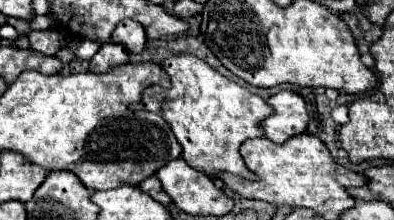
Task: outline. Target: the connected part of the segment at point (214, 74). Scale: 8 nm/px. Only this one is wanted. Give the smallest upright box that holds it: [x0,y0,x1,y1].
[140,53,274,179]

